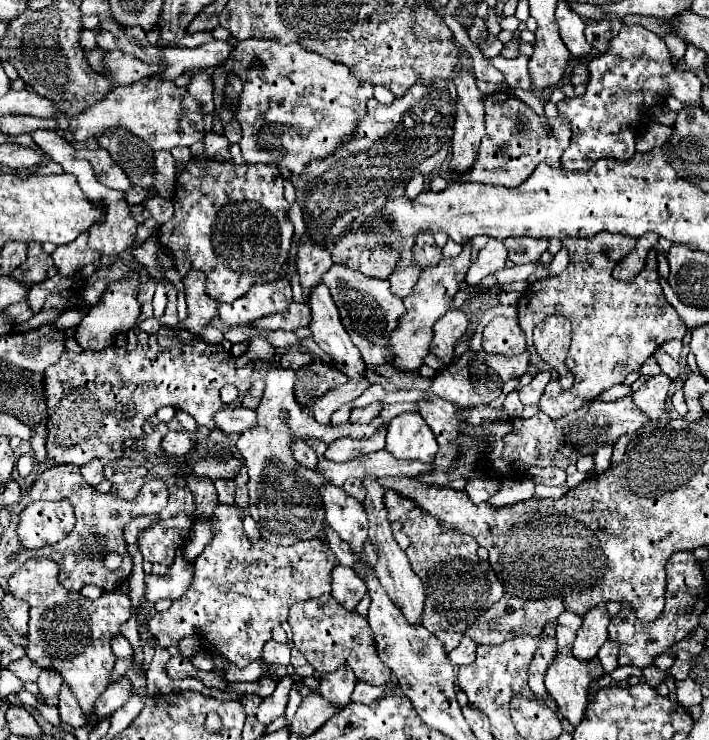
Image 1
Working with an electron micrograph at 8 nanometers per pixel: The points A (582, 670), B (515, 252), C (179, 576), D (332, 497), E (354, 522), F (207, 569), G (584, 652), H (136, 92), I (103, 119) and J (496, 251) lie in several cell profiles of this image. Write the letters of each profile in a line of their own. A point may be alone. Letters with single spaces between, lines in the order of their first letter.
A
B
C
D E
F
G
H I
J

